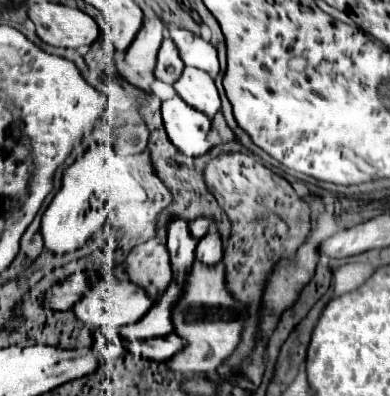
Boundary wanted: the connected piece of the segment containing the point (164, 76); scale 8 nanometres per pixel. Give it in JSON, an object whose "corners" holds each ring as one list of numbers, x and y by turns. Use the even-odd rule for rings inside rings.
{"corners":[[164,38,160,52,158,52,158,64,156,64,156,78,166,82,166,84,174,84,176,78,180,78,184,68,184,62,178,54,178,48,174,46,172,38]]}

